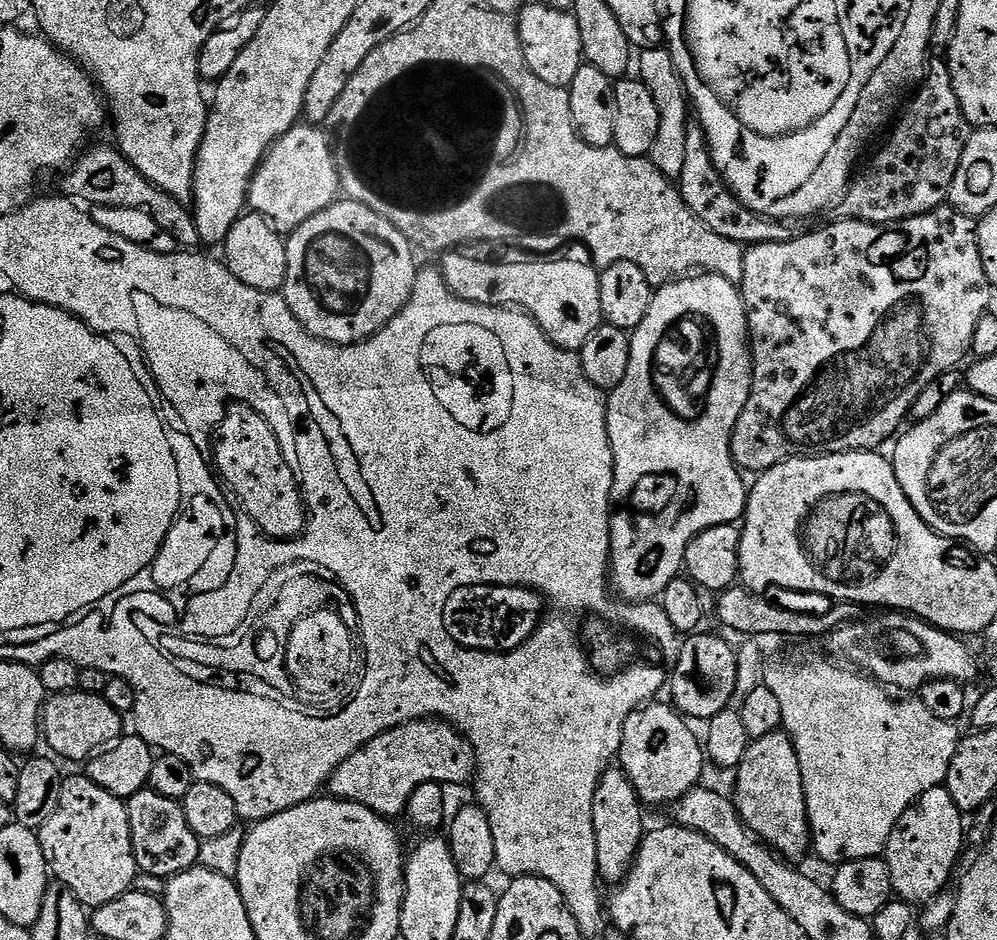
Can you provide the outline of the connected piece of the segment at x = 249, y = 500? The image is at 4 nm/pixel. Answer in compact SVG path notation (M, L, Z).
M255 423L219 424L214 433L210 456L219 479L230 492L232 487L231 495L260 531L271 540L293 540L303 534L308 522L300 483L296 480L290 462L286 462L286 454L282 454L282 446L274 430L269 424Z

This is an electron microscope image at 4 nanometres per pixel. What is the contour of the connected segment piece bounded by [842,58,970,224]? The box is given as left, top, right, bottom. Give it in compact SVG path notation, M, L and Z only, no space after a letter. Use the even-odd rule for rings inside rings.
M936 58L927 65L926 75L921 79L918 87L915 89L916 97L908 104L908 109L904 112L904 117L900 121L895 121L896 129L892 132L888 144L884 144L880 148L880 153L869 162L863 165L862 171L849 183L846 191L842 196L842 205L844 204L843 215L849 220L861 220L862 222L870 222L871 224L893 224L899 220L905 220L911 216L921 216L927 212L932 212L935 208L941 207L948 199L948 191L954 182L954 174L958 174L958 162L962 162L962 150L966 150L966 142L970 135L970 125L968 119L962 114L962 106L958 102L958 94L954 94L954 86L950 78L950 70L947 63L943 59Z

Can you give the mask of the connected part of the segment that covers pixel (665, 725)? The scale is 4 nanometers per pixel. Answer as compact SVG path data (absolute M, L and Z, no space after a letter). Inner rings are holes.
M649 702L626 718L618 757L619 767L630 778L641 804L645 806L675 805L677 800L701 783L700 775L706 765L702 740L692 733L693 725L671 703L660 703Z

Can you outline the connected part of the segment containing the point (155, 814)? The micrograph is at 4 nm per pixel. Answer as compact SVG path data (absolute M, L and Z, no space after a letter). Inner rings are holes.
M147 787L138 794L127 797L126 803L134 858L137 869L143 875L145 872L148 876L171 878L179 872L185 872L187 868L197 867L202 842L194 834L194 830L190 830L190 822L186 822L181 801L166 798Z

